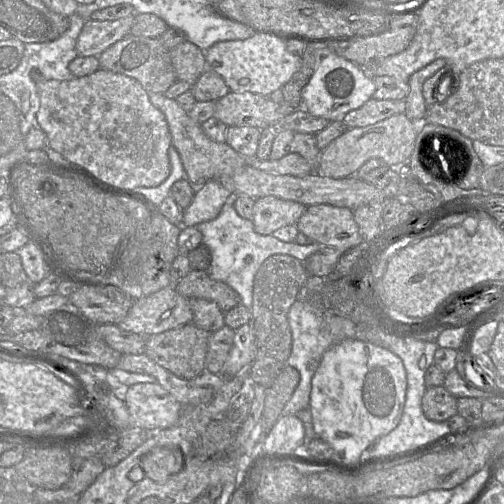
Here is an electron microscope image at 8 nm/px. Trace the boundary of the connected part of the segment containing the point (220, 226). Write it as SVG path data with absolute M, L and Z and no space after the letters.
M227 201L223 205L219 215L215 219L199 223L194 227L202 234L202 244L211 254L211 264L206 271L209 277L229 285L240 296L241 304L247 307L250 311L252 307L254 277L258 268L268 257L277 254L284 254L293 256L300 262L304 262L309 256L319 251L322 247L328 247L315 242L309 245L298 245L295 242L287 243L280 241L272 235L259 235L254 230L252 220L244 219L237 214L232 201Z

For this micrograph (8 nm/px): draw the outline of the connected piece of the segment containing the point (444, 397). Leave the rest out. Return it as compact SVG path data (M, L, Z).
M444 386L429 387L422 397L422 410L429 420L446 421L458 413L457 399Z

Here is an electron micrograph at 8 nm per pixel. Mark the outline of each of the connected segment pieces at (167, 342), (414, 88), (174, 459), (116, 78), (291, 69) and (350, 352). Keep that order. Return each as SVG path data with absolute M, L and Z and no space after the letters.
M191 322L146 337L145 354L176 376L192 379L205 371L209 338L210 334L207 331Z
M438 58L410 76L408 80L409 92L405 98L405 114L414 123L423 122L425 111L427 109L427 104L422 94L423 83L439 69L445 67L446 64L447 61L445 59Z
M156 447L141 458L142 468L153 481L163 484L178 474L184 466L181 451L173 451L166 447Z
M99 69L70 80L45 81L37 70L31 72L36 82L39 108L36 126L47 138L47 146L66 161L60 162L68 171L90 178L100 187L115 192L129 192L136 187L156 187L169 175L169 149L172 138L164 114L150 101L140 83L124 74Z
M255 34L244 40L221 41L204 52L206 71L223 79L231 92L251 92L270 96L290 80L301 65L301 58L291 55L286 42L269 34Z
M357 339L333 345L312 377L310 411L318 438L326 441L343 463L356 463L362 452L400 422L407 390L406 371L391 351Z

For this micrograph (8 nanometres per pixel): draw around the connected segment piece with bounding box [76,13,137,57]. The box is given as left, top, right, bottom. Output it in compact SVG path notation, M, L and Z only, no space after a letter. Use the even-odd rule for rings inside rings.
M136 14L114 21L87 19L76 41L78 56L98 56L109 46L129 35Z

